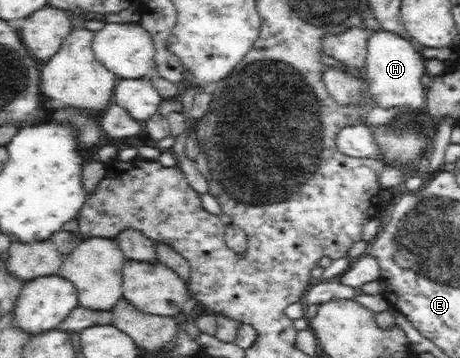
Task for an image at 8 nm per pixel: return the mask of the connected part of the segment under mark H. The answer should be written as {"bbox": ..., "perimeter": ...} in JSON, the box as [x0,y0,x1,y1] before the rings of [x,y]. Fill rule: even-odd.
{"bbox":[365,30,427,113],"perimeter":[[[374,30],[370,33],[366,42],[365,70],[369,86],[372,93],[380,101],[380,106],[390,107],[409,107],[411,113],[420,112],[427,106],[426,91],[421,85],[421,76],[425,70],[420,49],[411,39],[404,35],[397,34],[396,31]]]}

